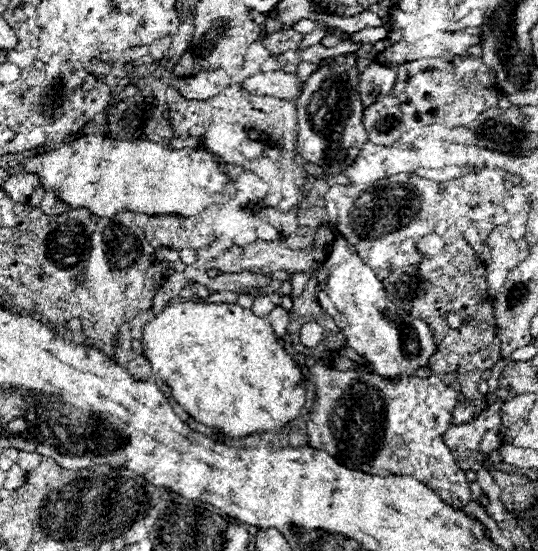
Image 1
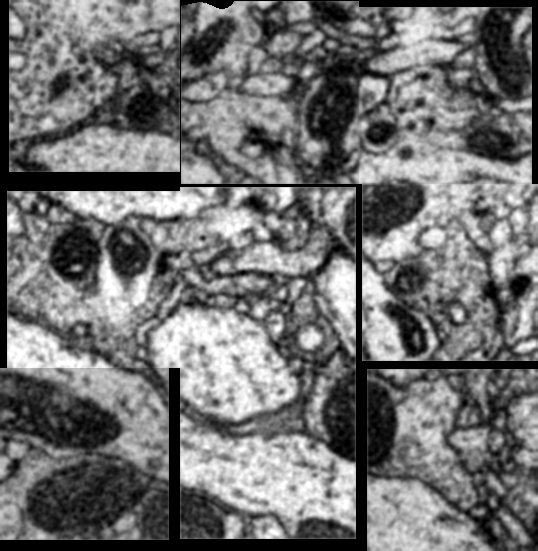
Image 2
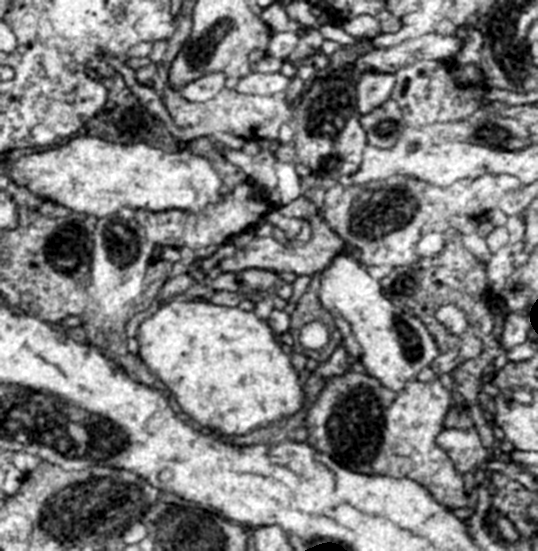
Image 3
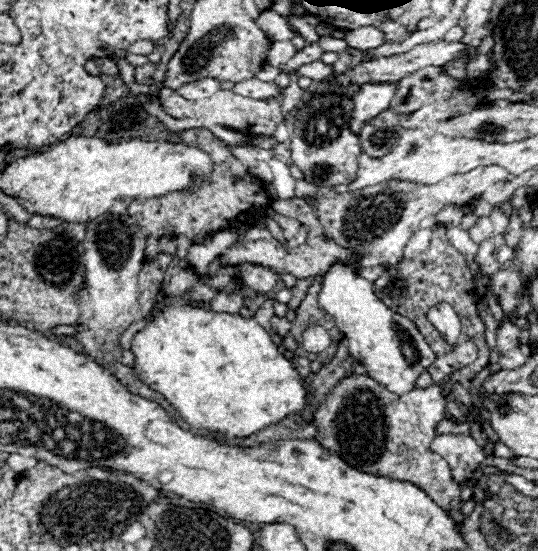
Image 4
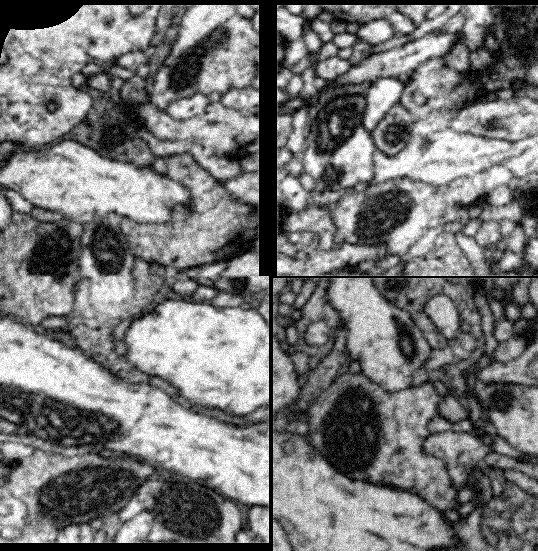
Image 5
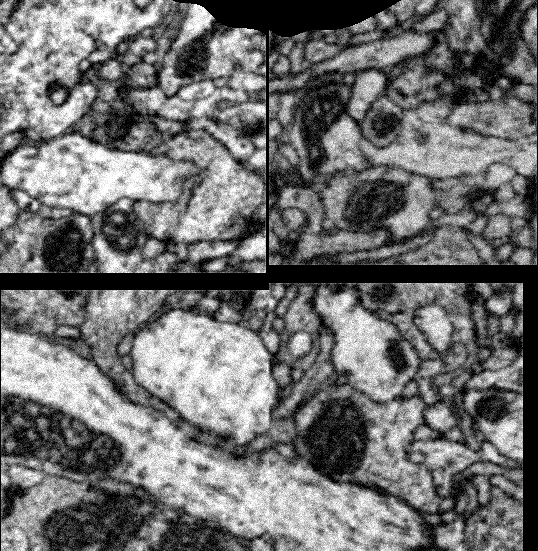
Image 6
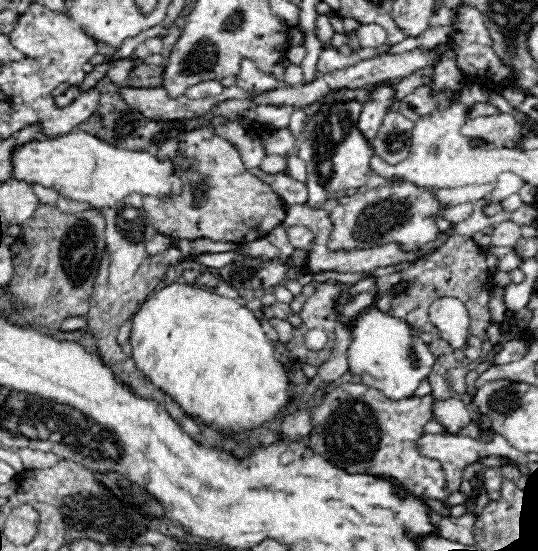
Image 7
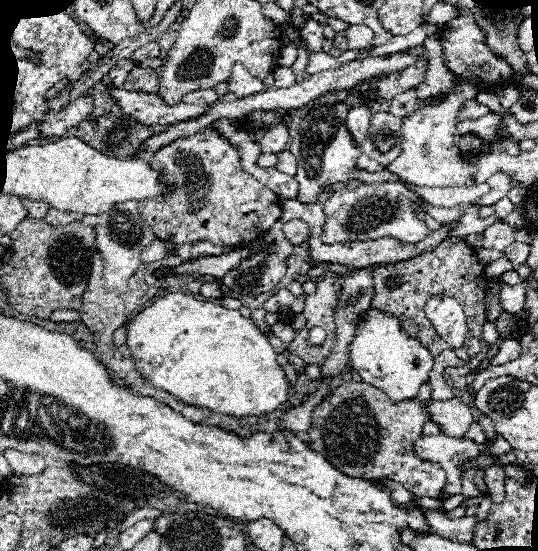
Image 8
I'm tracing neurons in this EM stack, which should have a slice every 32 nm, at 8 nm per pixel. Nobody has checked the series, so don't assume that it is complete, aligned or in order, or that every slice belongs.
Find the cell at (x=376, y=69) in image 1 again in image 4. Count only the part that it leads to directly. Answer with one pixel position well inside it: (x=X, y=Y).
(x=374, y=100)

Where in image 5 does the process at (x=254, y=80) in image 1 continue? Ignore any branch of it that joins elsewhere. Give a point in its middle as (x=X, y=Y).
(x=240, y=99)

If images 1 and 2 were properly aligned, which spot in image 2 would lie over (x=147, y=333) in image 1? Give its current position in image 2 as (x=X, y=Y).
(x=154, y=340)

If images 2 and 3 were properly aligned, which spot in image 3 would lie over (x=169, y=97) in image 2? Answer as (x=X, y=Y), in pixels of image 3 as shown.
(x=160, y=109)

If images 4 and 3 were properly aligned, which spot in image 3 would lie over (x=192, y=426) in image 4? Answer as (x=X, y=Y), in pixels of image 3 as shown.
(x=192, y=418)

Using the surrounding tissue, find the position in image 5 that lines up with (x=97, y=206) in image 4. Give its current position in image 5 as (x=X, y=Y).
(x=94, y=211)

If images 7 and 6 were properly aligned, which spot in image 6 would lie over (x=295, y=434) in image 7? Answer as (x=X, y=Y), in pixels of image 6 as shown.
(x=280, y=435)

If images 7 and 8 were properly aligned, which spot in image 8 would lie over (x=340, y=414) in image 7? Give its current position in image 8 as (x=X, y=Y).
(x=340, y=412)

